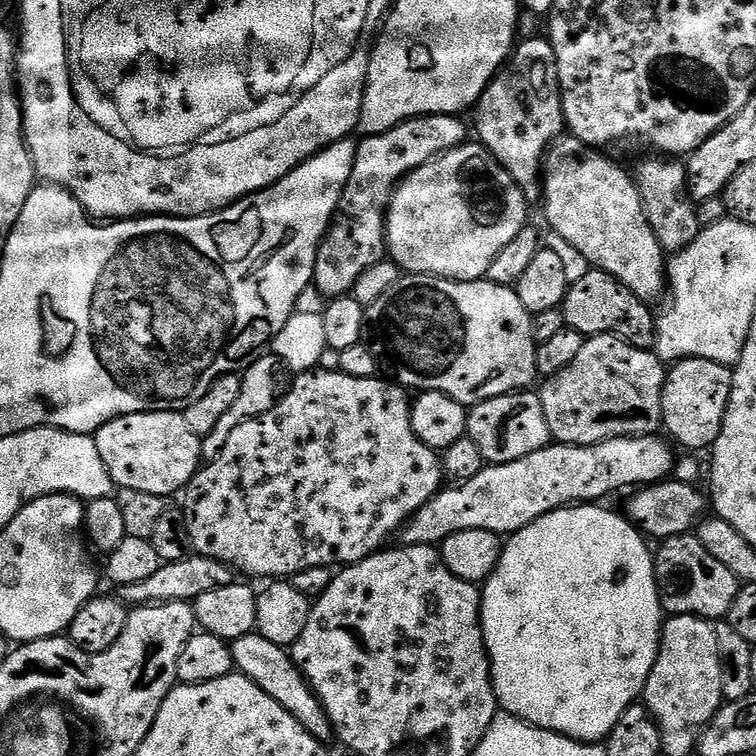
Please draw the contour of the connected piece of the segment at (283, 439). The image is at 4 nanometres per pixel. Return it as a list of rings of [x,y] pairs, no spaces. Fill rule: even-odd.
[[[342,371],[301,372],[293,379],[296,381],[293,382],[292,389],[289,392],[287,389],[269,412],[239,424],[234,434],[226,438],[226,446],[222,446],[218,458],[205,463],[182,493],[182,499],[184,499],[182,511],[186,518],[186,530],[190,530],[192,552],[195,555],[228,564],[240,574],[245,572],[248,576],[290,578],[314,566],[332,568],[333,566],[360,564],[367,556],[373,556],[376,552],[381,551],[389,543],[387,542],[388,535],[391,532],[392,535],[399,533],[400,529],[407,524],[408,519],[418,510],[422,510],[422,506],[426,506],[426,502],[430,502],[436,493],[441,491],[446,477],[437,449],[426,446],[420,441],[418,434],[414,434],[409,393],[391,379],[380,379],[350,378],[350,374]]]

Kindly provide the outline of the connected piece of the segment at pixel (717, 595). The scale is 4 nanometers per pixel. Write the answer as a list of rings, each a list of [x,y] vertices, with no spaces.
[[[692,534],[672,536],[655,549],[656,585],[660,595],[660,607],[668,616],[697,616],[703,620],[720,622],[734,606],[734,598],[741,588],[737,580],[706,546]]]

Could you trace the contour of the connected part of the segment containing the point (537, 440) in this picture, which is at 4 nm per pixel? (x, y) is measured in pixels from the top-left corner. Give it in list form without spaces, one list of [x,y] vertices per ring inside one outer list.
[[[532,390],[511,392],[471,405],[466,436],[474,442],[474,446],[478,446],[478,450],[482,450],[482,458],[488,464],[518,462],[518,458],[526,458],[526,454],[534,454],[534,450],[542,450],[553,443],[542,402]]]

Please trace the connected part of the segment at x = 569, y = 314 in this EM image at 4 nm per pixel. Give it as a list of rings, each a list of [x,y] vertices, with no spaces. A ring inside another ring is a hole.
[[[589,270],[582,282],[570,285],[562,311],[565,325],[589,336],[617,336],[636,348],[651,349],[656,343],[656,316],[649,305],[640,300],[610,274]]]

